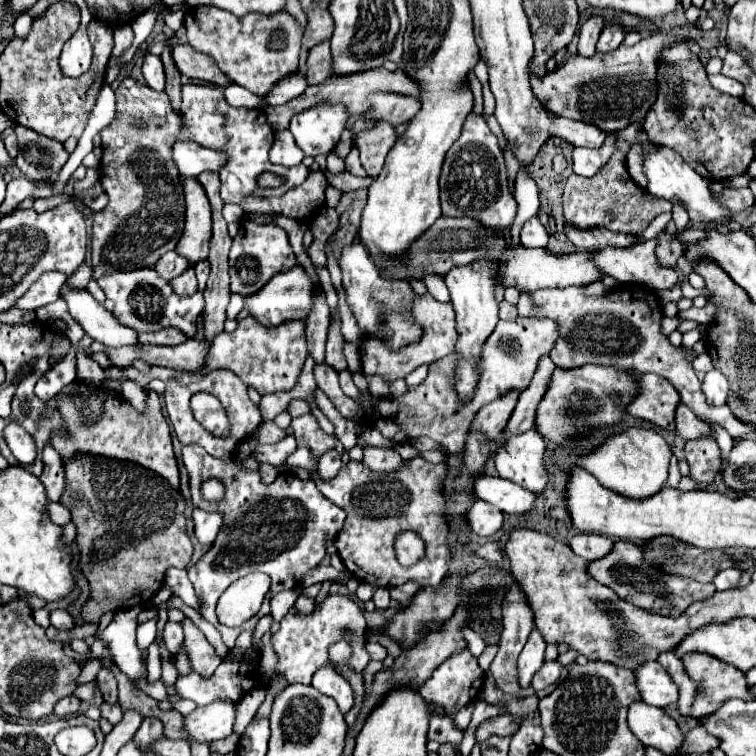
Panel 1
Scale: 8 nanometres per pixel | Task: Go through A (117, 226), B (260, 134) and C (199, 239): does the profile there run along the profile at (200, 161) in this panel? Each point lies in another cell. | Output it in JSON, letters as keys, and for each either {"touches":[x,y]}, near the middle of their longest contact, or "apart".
{"A":{"touches":[174,160]},"B":{"touches":[210,149]},"C":{"touches":[189,176]}}

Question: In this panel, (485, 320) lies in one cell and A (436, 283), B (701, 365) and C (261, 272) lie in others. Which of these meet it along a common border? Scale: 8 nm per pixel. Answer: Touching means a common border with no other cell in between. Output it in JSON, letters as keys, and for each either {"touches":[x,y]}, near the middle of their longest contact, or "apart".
{"A":{"touches":[448,290]},"B":"apart","C":"apart"}

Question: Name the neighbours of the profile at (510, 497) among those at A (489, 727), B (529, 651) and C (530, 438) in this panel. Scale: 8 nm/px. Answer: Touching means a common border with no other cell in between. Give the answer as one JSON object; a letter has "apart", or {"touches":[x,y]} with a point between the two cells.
{"A":"apart","B":"apart","C":{"touches":[518,484]}}

